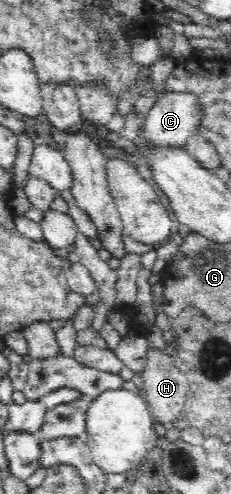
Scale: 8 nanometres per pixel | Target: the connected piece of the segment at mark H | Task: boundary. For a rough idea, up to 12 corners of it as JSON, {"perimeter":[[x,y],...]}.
{"perimeter":[[150,349],[143,397],[155,422],[173,422],[189,378],[166,352]]}

